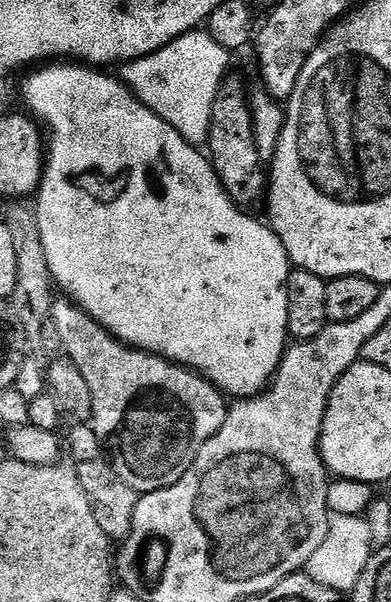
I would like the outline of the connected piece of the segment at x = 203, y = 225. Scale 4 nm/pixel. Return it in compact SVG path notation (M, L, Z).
M61 61L56 65L41 65L33 70L28 72L30 75L21 87L21 99L30 107L28 110L32 118L47 128L45 171L41 175L41 185L35 195L35 216L52 282L58 288L61 286L65 290L62 292L68 298L83 308L94 321L103 325L103 329L110 331L121 343L139 351L162 355L164 359L196 371L209 380L218 391L234 400L252 399L254 395L261 394L276 376L277 366L287 350L285 339L290 338L291 264L289 255L283 249L273 228L268 222L261 220L260 223L259 220L252 219L249 213L238 207L223 189L212 162L192 143L187 142L174 127L167 125L167 121L163 121L155 112L142 105L116 74L105 75L109 73L88 65L74 65L69 61Z

